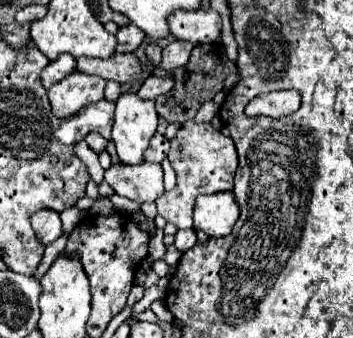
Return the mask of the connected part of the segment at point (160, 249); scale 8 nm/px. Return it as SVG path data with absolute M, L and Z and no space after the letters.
M156 228L150 236L149 241L149 255L154 261L161 260L166 253L166 246L163 243L164 232L162 229Z

